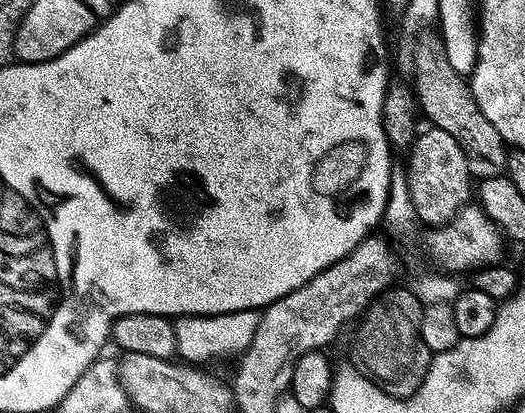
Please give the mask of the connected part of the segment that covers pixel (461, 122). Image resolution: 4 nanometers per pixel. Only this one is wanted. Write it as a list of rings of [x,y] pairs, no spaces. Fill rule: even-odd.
[[[433,31],[422,32],[414,43],[412,82],[422,116],[426,116],[432,126],[443,129],[459,141],[459,147],[467,157],[468,169],[474,178],[482,179],[504,174],[509,154],[506,144],[499,137],[495,125],[491,124],[487,117],[483,117],[468,80],[457,73],[447,60],[440,34]]]

